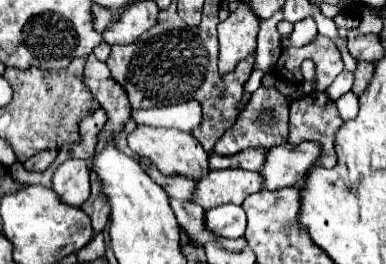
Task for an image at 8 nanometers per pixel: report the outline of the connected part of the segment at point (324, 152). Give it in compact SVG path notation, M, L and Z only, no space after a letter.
M313 91L307 93L305 97L297 99L291 103L291 115L289 115L289 137L287 143L289 145L299 145L303 141L315 141L321 147L321 155L317 159L319 167L335 167L337 163L337 155L335 155L335 147L333 147L333 137L335 131L343 125L343 119L335 107L335 103L321 91Z

